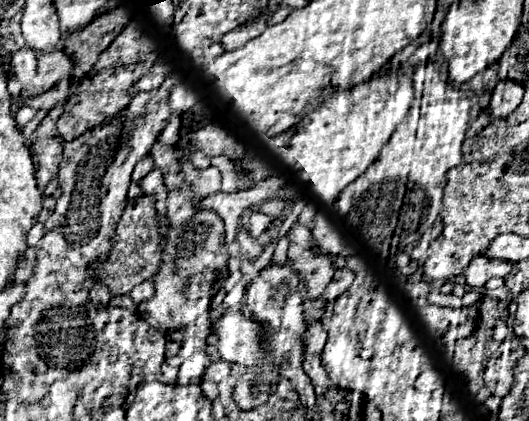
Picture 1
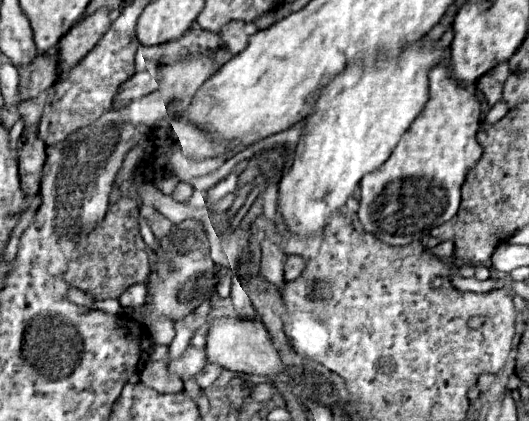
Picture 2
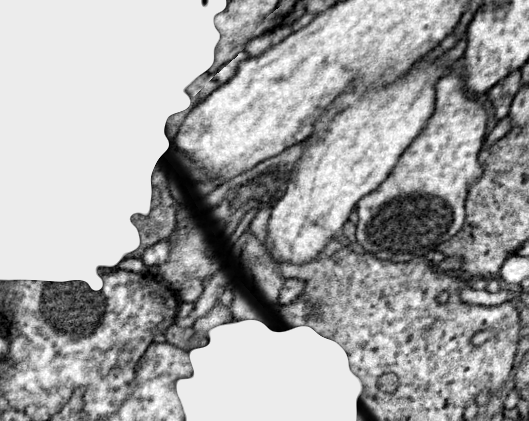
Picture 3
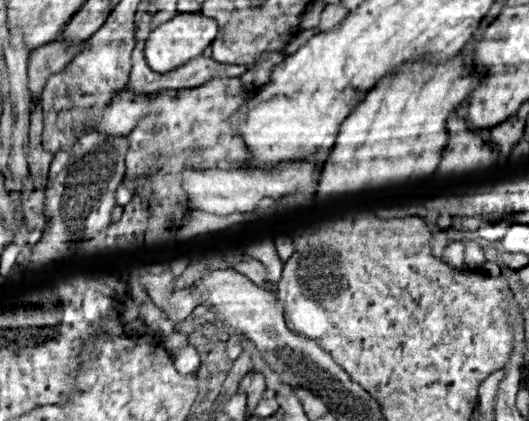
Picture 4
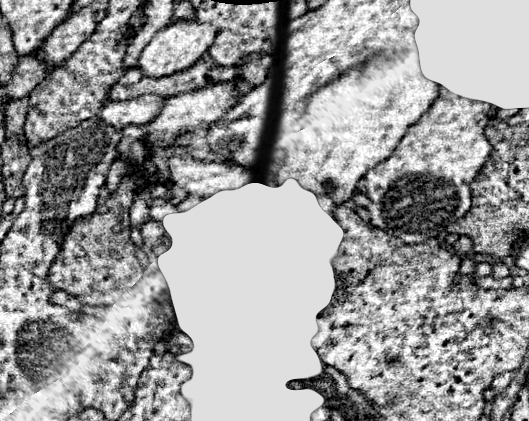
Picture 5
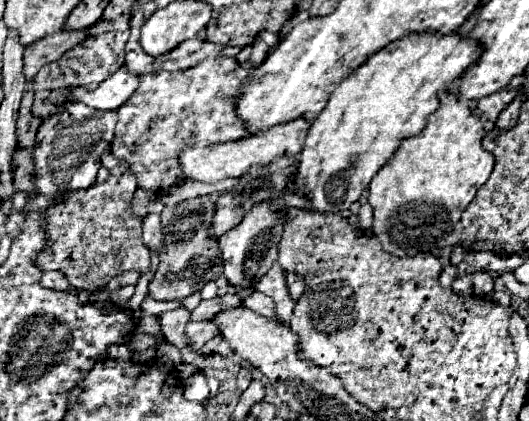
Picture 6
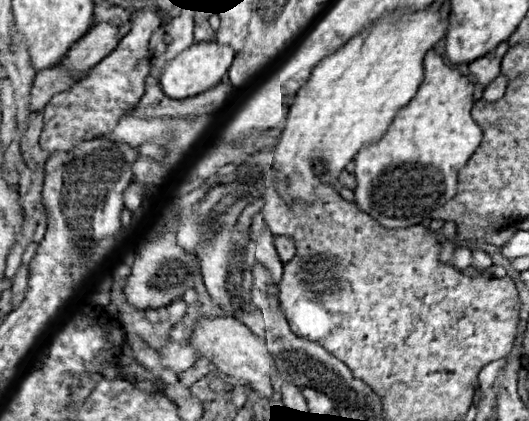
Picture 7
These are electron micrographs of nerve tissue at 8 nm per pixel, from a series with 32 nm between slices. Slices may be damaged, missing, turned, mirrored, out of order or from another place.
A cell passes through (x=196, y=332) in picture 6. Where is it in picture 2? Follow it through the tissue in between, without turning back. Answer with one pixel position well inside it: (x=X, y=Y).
(x=194, y=360)

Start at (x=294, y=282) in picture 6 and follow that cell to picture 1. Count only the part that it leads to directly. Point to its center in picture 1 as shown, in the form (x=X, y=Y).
(x=343, y=280)

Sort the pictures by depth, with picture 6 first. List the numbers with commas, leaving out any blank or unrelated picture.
6, 4, 7, 5, 2, 3, 1

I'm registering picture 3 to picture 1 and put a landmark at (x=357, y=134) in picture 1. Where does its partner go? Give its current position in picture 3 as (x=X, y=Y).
(x=371, y=149)

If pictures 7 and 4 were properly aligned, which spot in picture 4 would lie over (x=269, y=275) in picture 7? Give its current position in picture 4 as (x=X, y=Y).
(x=269, y=273)

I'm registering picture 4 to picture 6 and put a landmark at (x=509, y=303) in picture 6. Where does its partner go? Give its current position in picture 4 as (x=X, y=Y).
(x=499, y=275)

